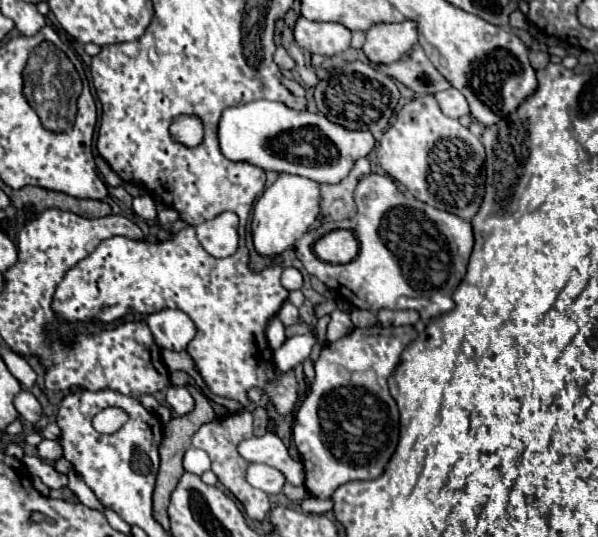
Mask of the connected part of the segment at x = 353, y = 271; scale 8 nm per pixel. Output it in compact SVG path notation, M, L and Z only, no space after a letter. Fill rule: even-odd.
M382 174L362 178L354 190L354 202L358 208L354 218L322 222L294 244L296 258L304 268L328 288L334 286L334 290L338 290L356 308L370 312L378 312L382 308L410 308L418 310L426 322L454 308L452 292L466 274L466 264L474 246L470 222L402 194L396 182ZM336 228L352 230L360 240L360 252L356 260L334 266L318 260L312 252L312 244L316 242L316 236ZM410 298L422 298L422 302L412 302Z

